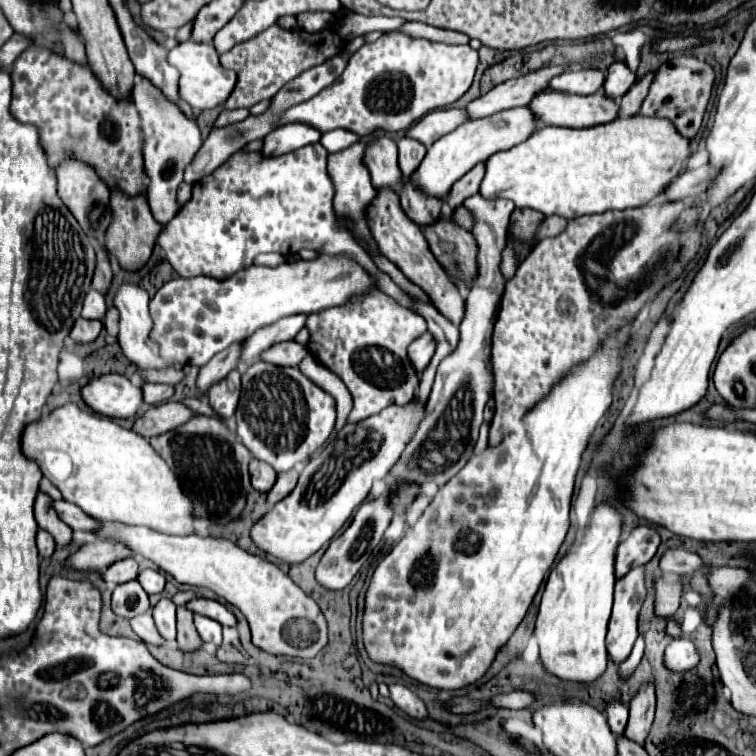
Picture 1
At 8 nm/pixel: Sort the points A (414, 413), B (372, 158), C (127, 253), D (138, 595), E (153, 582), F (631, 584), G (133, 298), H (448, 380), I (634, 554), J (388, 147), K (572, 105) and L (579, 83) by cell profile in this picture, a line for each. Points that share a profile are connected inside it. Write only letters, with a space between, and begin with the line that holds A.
A
B J
C
D
E
F
G
H
I
K
L

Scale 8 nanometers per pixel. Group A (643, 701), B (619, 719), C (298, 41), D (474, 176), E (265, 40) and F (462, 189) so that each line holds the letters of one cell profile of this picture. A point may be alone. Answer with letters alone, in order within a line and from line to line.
A
B
C E
D F

